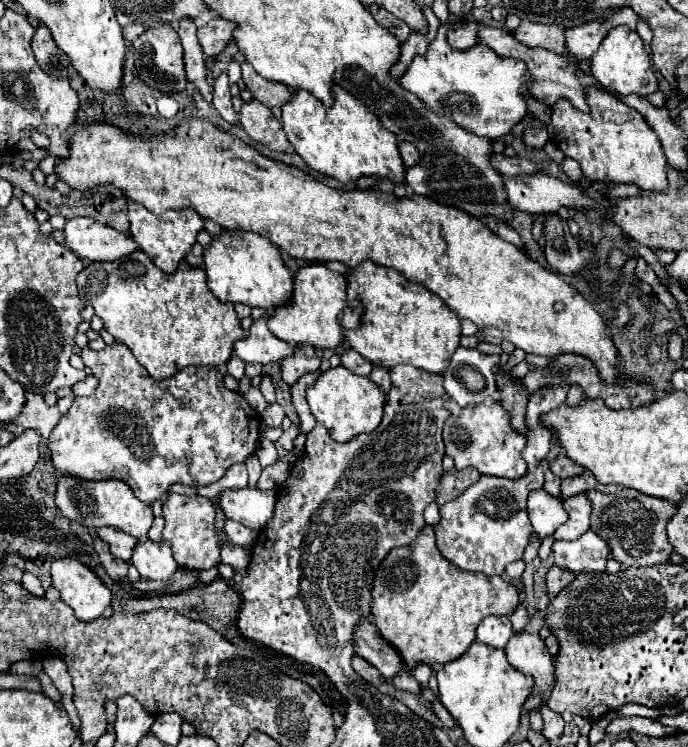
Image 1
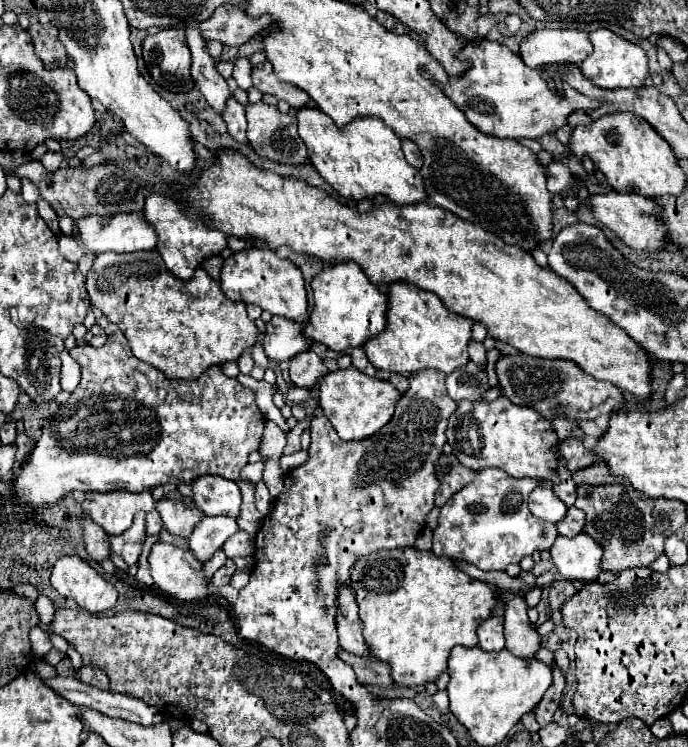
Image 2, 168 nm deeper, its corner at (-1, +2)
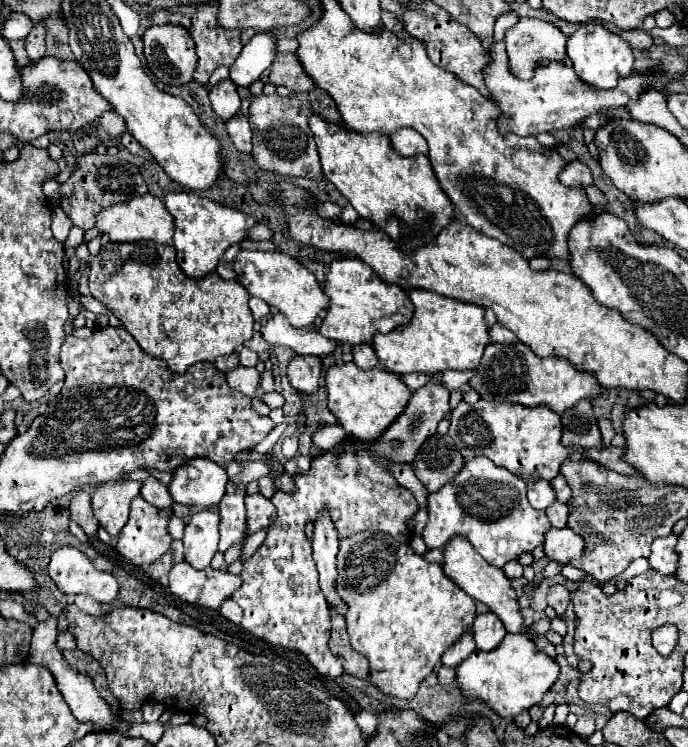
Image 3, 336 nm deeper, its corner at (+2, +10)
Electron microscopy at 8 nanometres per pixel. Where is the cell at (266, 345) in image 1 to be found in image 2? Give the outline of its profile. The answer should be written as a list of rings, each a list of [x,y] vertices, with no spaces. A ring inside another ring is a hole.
[[[273,316],[267,322],[267,330],[261,338],[261,346],[267,358],[285,362],[297,356],[299,352],[309,350],[309,340],[301,336],[301,330],[303,330],[303,324],[281,316]]]

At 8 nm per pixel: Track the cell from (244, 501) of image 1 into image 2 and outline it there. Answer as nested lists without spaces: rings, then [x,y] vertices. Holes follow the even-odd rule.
[[[197,478],[193,482],[193,502],[207,516],[239,518],[241,514],[241,490],[237,482],[225,478]]]

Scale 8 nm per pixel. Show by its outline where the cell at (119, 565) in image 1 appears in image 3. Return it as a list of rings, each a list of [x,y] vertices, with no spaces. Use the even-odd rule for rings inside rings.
[[[78,492],[70,500],[70,518],[86,532],[86,536],[96,536],[98,530],[98,520],[94,518],[92,506],[90,506],[90,494],[88,492]]]

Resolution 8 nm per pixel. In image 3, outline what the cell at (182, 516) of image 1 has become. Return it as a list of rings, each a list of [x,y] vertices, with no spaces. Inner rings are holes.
[[[146,478],[144,482],[142,482],[142,490],[140,490],[140,496],[146,500],[146,502],[150,502],[152,506],[156,506],[156,508],[170,508],[172,506],[172,498],[170,498],[170,494],[168,494],[168,488],[164,486],[164,484],[160,484],[158,480],[154,480],[154,478]]]

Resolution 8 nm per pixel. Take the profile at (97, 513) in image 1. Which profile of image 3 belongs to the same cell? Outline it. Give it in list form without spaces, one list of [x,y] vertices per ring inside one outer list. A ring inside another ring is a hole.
[[[122,480],[122,482],[104,482],[92,496],[94,516],[98,518],[100,526],[116,538],[124,528],[130,512],[130,502],[140,494],[140,482]]]

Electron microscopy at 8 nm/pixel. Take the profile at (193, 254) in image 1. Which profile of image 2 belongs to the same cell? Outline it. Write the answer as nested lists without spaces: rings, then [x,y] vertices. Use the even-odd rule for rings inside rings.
[[[209,256],[209,258],[205,258],[205,260],[201,262],[201,268],[203,268],[209,276],[213,276],[215,280],[219,280],[221,264],[223,264],[223,258],[221,258],[221,256]]]

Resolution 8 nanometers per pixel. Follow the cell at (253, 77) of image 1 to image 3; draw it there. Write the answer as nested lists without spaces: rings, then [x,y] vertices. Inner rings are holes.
[[[294,52],[278,56],[274,64],[262,74],[262,82],[286,86],[292,92],[310,92],[316,88],[316,84],[308,80],[308,74],[304,74],[304,68],[300,66],[300,60]]]

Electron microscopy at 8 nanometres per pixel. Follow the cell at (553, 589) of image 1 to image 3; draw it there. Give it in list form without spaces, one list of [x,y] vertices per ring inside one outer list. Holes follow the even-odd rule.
[[[554,584],[550,590],[548,590],[548,604],[556,610],[556,614],[562,618],[568,604],[570,604],[570,592],[562,586],[562,584]]]

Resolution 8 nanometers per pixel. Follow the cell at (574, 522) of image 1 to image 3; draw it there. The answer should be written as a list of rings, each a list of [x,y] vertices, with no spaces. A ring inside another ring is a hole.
[[[554,502],[552,506],[546,508],[546,516],[548,516],[548,520],[550,520],[550,524],[554,528],[564,528],[566,526],[566,518],[568,518],[568,504]]]

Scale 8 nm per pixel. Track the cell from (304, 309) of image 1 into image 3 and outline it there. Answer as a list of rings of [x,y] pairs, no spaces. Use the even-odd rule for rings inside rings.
[[[360,258],[334,260],[326,274],[324,292],[330,298],[330,308],[320,326],[320,334],[330,340],[336,340],[340,344],[356,346],[356,344],[372,342],[376,332],[388,334],[398,326],[410,324],[410,320],[412,320],[414,306],[408,298],[408,292],[404,292],[396,284],[384,282]]]

